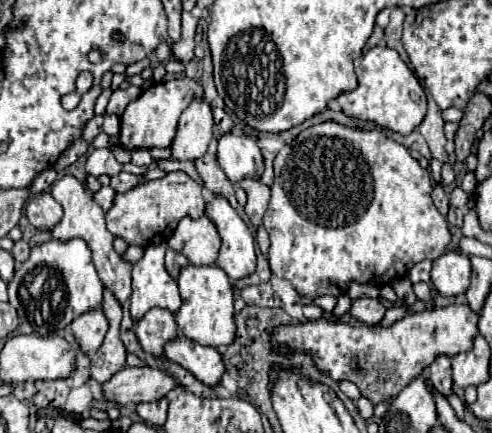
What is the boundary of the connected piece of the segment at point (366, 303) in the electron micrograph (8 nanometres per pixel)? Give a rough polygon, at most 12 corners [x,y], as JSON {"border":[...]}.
{"border":[[377,298],[353,300],[349,314],[365,324],[377,324],[385,306]]}

